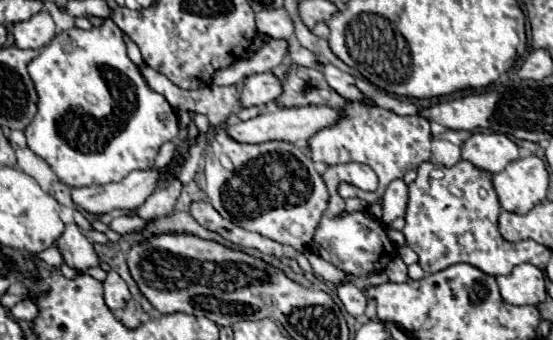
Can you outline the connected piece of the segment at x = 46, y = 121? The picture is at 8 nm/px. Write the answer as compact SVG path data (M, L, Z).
M104 20L100 28L72 28L58 34L40 50L40 56L30 62L28 74L34 80L40 98L38 112L24 130L28 148L46 160L58 180L70 188L120 182L132 170L152 170L160 146L164 142L174 142L178 136L176 110L162 94L146 84L144 76L126 54L122 30L112 20Z

